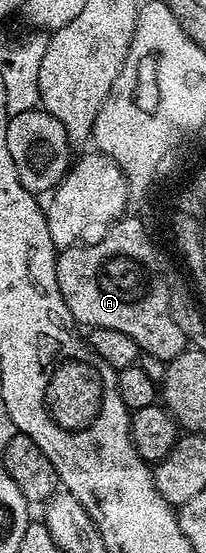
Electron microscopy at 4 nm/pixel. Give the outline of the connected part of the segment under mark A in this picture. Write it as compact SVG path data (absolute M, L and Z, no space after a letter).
M127 215L111 224L100 242L61 249L57 253L56 282L75 325L120 330L120 334L128 334L142 352L169 362L187 348L170 320L155 273L146 272L142 265L153 262L154 244L149 230L138 220L137 215Z

